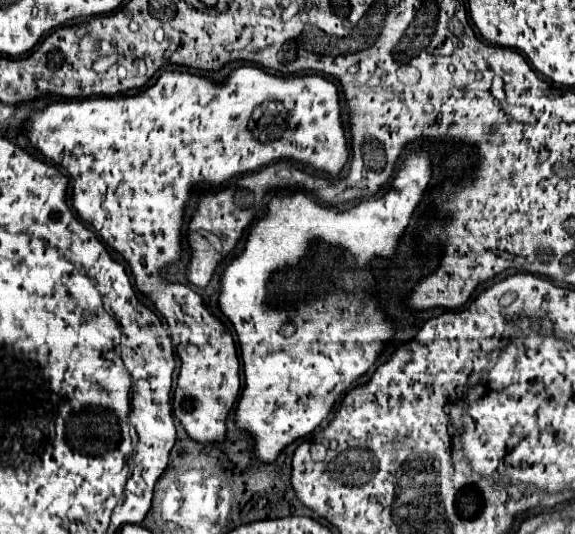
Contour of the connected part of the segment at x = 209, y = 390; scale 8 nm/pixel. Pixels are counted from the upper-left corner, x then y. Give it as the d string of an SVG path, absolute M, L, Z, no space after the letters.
M239 66L235 70L229 72L229 76L225 78L225 82L211 82L209 78L201 76L201 74L191 74L191 72L161 72L161 76L157 78L157 82L151 88L145 88L139 94L133 96L99 96L99 98L83 98L83 100L53 100L47 106L43 106L41 110L33 110L29 114L29 118L23 122L23 134L25 138L31 142L31 146L41 152L47 160L59 164L61 168L65 168L73 180L73 208L77 210L77 214L93 226L93 230L101 236L101 240L113 248L119 250L121 256L125 258L125 262L129 264L133 276L135 276L135 284L137 288L155 304L155 308L163 314L163 318L167 320L169 328L171 328L171 338L175 342L175 350L177 356L181 360L181 370L179 370L179 378L177 378L177 388L173 394L173 416L183 424L183 428L187 430L187 434L199 442L199 444L215 444L215 442L223 442L225 434L227 434L227 416L233 408L233 404L237 402L239 396L239 384L241 384L241 376L239 376L239 358L237 358L237 350L235 350L235 342L233 336L229 332L229 328L215 316L211 314L211 310L205 306L203 300L197 300L197 292L191 286L179 284L179 282L171 282L163 278L163 268L181 262L183 258L183 240L181 240L181 226L183 226L183 212L189 204L189 200L193 198L193 194L203 188L203 186L221 186L225 182L229 182L231 178L235 178L237 174L247 174L247 172L255 172L267 164L273 164L277 160L297 160L305 166L313 166L317 172L321 172L323 176L329 178L337 178L343 170L343 166L347 164L347 138L345 138L345 128L341 122L341 106L339 106L339 90L335 86L335 82L323 78L321 74L305 74L305 76L275 76L275 74L267 74L263 68L259 66Z

